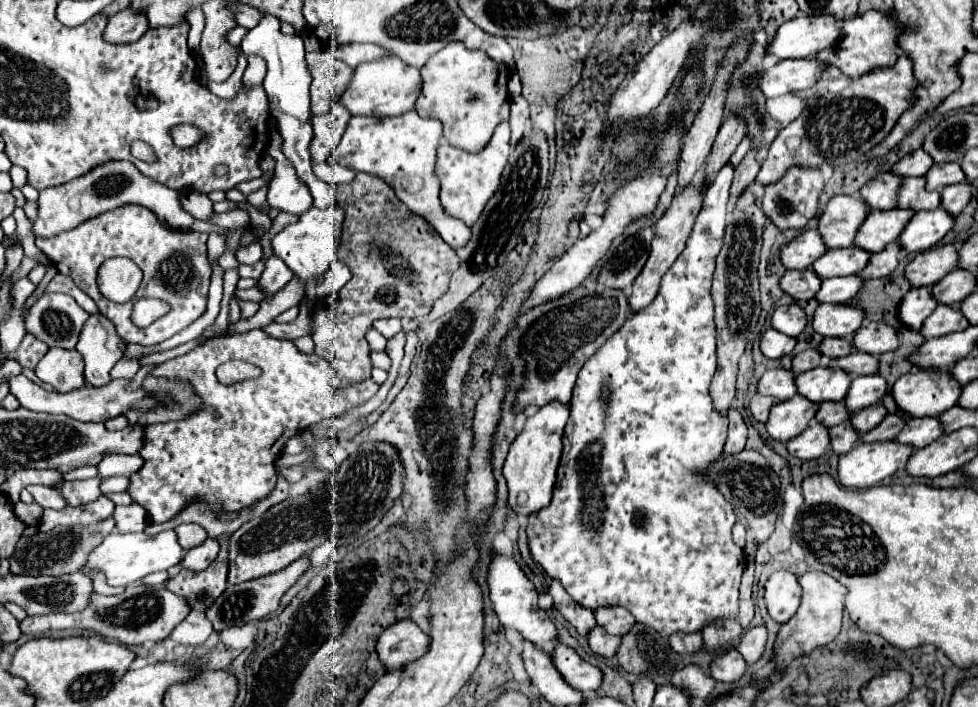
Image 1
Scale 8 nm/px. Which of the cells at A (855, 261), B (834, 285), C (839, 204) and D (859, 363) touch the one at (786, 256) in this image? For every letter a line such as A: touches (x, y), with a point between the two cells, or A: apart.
A: touches (817, 258)
B: apart
C: touches (821, 238)
D: apart

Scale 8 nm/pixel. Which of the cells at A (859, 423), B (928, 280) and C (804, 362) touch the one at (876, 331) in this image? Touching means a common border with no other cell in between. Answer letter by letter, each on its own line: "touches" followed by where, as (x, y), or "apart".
A: apart
B: apart
C: apart

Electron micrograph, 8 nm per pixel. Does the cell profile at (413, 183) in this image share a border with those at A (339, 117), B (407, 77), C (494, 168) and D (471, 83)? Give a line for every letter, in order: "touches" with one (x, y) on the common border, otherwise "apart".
A: touches (342, 136)
B: touches (381, 116)
C: touches (439, 191)
D: touches (431, 118)

